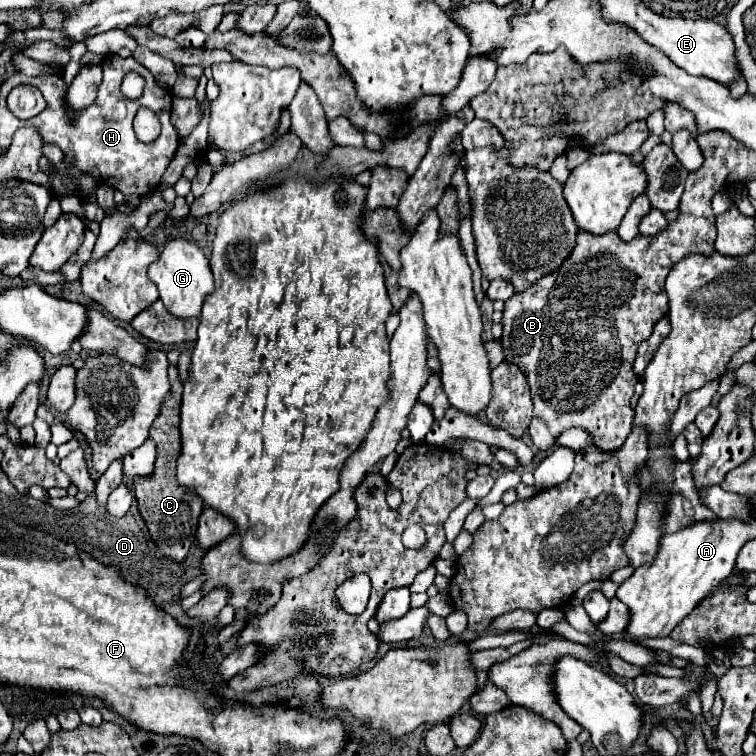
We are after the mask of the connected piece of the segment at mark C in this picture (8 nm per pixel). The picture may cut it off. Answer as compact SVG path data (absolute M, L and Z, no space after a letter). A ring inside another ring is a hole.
M169 365L169 393L165 395L165 401L161 405L161 411L157 415L157 421L153 421L149 437L157 443L157 461L155 471L149 477L135 477L135 497L139 503L139 511L149 527L149 533L153 541L159 545L161 553L167 557L173 557L175 561L183 561L195 541L197 521L203 509L201 497L193 493L193 489L185 489L177 485L175 479L175 465L177 457L181 455L181 433L179 433L179 409L181 409L181 391L183 385L177 375L177 365Z

